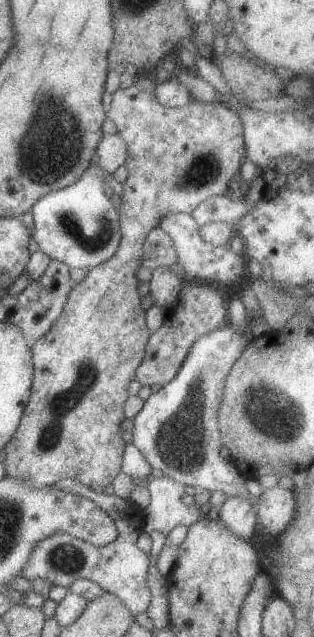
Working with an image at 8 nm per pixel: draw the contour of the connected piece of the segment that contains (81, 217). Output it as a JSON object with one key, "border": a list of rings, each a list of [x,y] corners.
{"border":[[[94,156],[91,165],[66,188],[44,195],[32,208],[36,234],[34,248],[51,259],[89,270],[111,259],[121,243],[119,211],[106,195],[105,170]]]}

